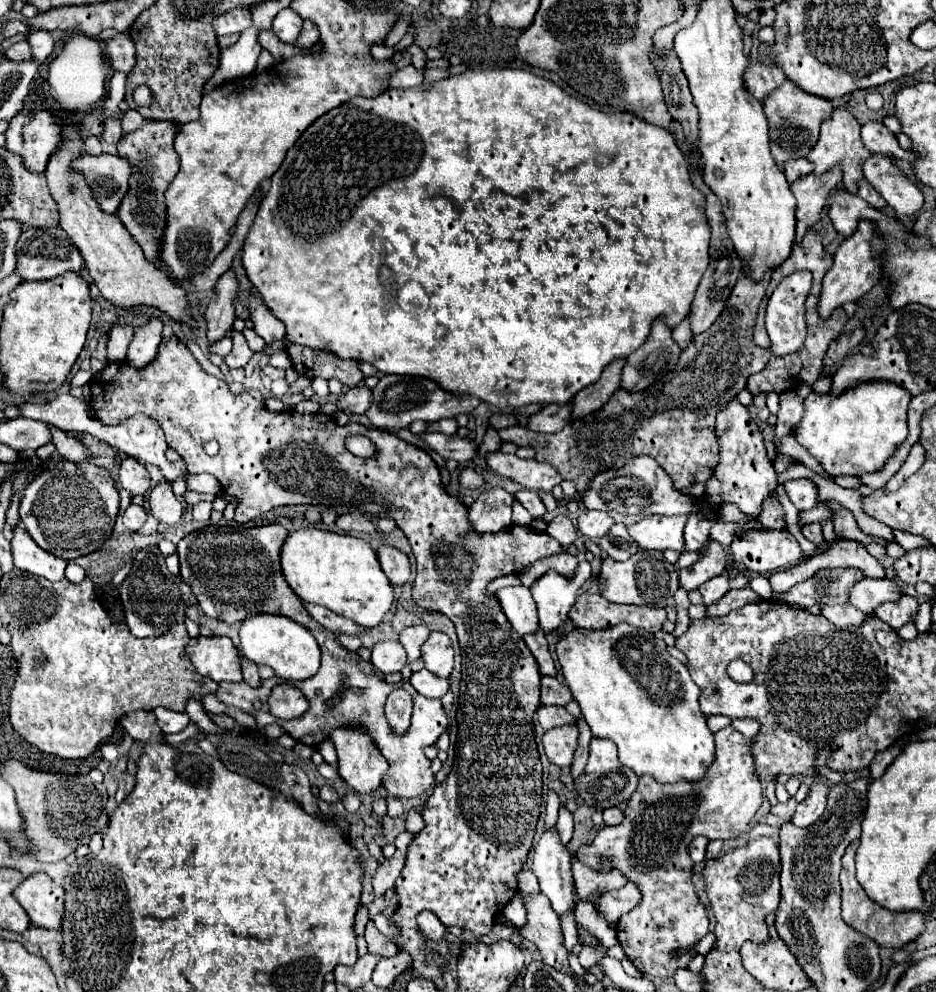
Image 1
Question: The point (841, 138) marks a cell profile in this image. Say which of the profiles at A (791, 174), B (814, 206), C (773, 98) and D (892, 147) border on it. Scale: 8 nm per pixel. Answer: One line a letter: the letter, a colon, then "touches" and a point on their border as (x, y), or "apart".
A: touches (811, 162)
B: touches (831, 168)
C: touches (819, 132)
D: touches (862, 140)

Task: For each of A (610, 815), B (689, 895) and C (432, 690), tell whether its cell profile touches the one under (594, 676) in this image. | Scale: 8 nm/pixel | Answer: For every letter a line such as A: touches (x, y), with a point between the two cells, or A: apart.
A: apart
B: touches (682, 779)
C: apart

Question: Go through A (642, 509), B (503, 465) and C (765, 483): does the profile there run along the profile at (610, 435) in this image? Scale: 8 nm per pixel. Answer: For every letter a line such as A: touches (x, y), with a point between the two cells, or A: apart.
A: touches (624, 465)
B: touches (550, 464)
C: touches (717, 439)

